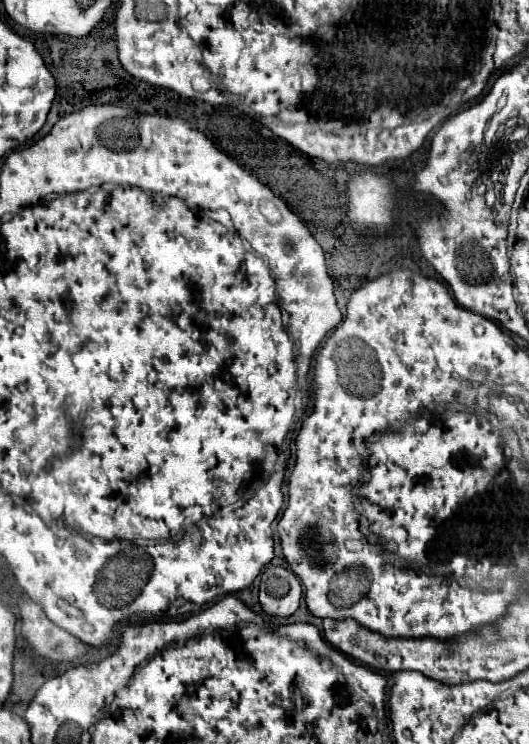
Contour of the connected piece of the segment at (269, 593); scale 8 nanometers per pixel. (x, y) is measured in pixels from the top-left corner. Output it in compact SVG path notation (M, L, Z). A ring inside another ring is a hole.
M268 565L260 577L260 603L264 613L290 617L298 609L302 597L298 577L282 565Z

